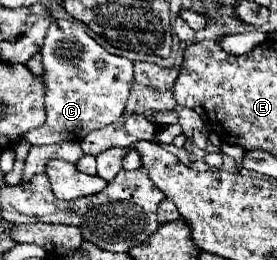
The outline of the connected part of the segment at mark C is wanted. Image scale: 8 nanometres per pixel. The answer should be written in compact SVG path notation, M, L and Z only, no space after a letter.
M53 20L43 48L43 80L45 80L45 112L47 120L39 130L29 130L25 140L41 146L63 140L85 138L85 134L115 122L127 104L129 90L133 84L133 62L119 58L101 48L77 20Z

